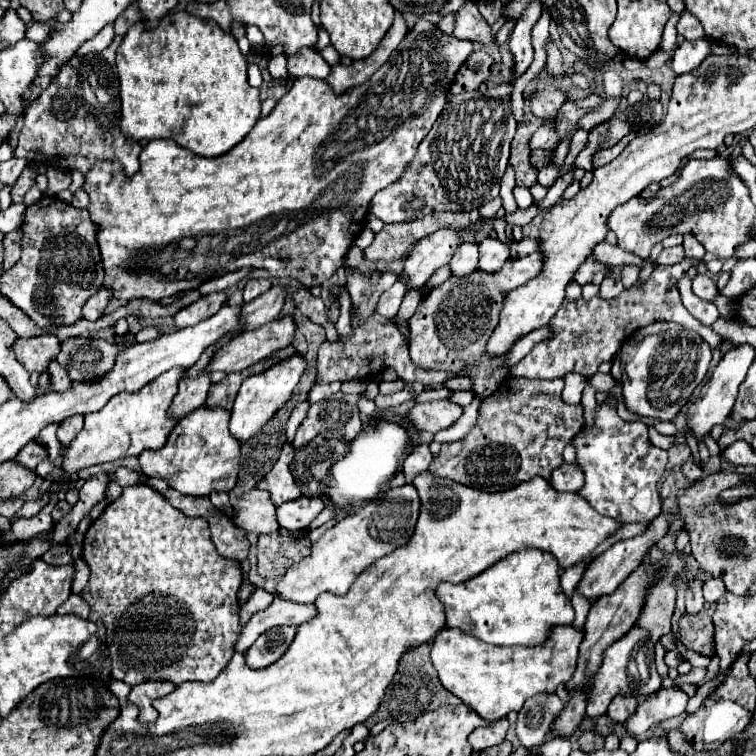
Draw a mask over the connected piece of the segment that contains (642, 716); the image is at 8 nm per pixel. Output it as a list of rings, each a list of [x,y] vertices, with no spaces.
[[[674,687],[660,689],[636,707],[634,717],[630,717],[630,721],[624,723],[624,729],[630,735],[640,735],[648,731],[652,725],[682,715],[686,711],[686,705],[688,705],[688,695],[682,689]]]

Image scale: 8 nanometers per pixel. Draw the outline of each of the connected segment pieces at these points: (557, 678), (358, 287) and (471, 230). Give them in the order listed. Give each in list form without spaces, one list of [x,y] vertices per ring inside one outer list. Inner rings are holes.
[[[556,625],[548,631],[544,645],[498,647],[466,635],[460,629],[444,629],[432,639],[432,663],[442,685],[478,711],[486,721],[496,721],[510,711],[520,711],[528,697],[556,693],[560,683],[568,683],[578,661],[578,647],[584,631],[574,625]]]
[[[346,267],[348,271],[348,291],[352,295],[352,307],[354,311],[360,313],[362,319],[368,319],[376,313],[376,305],[380,295],[392,287],[392,283],[396,281],[396,275],[390,271],[382,271],[382,279],[380,283],[372,283],[368,277],[364,277],[360,271],[352,271],[350,267]],[[358,305],[362,305],[358,309]]]
[[[484,217],[464,229],[444,227],[418,241],[404,261],[404,277],[410,279],[410,289],[422,287],[438,267],[448,265],[460,243],[476,243],[476,233],[480,231],[482,221]]]

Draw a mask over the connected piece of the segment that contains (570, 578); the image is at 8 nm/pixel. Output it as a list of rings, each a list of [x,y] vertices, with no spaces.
[[[578,565],[578,569],[566,569],[560,577],[560,587],[562,591],[566,593],[568,599],[572,599],[572,593],[574,593],[574,587],[578,583],[578,577],[582,577],[584,573],[584,565]]]

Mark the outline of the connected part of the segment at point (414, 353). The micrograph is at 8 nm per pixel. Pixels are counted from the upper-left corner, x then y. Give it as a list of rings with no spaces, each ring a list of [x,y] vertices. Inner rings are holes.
[[[536,251],[522,259],[508,259],[496,273],[484,273],[478,269],[466,279],[450,277],[440,287],[434,287],[408,319],[412,363],[420,369],[452,373],[462,373],[462,369],[468,367],[466,375],[474,379],[474,393],[478,399],[492,395],[494,389],[498,389],[498,385],[510,375],[506,367],[508,353],[488,357],[486,343],[498,325],[498,315],[506,295],[536,277],[542,271],[542,263],[544,257],[540,251]]]

